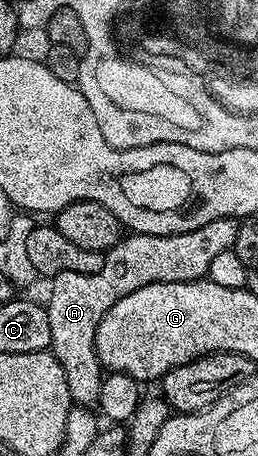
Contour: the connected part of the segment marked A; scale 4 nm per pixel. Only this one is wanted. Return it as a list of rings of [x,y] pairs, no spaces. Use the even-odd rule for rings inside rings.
[[[227,218],[225,220],[213,220],[204,226],[200,226],[191,232],[178,232],[174,236],[144,236],[141,234],[127,235],[115,248],[111,248],[109,252],[104,255],[104,266],[100,266],[100,270],[96,270],[96,274],[76,274],[75,272],[65,272],[59,276],[53,277],[49,281],[50,284],[50,301],[45,301],[44,307],[48,314],[48,326],[52,326],[52,338],[50,339],[49,351],[53,352],[54,357],[60,362],[60,366],[64,366],[64,374],[68,378],[68,394],[74,404],[85,404],[87,406],[97,405],[100,398],[100,388],[102,379],[104,377],[104,369],[100,358],[96,354],[96,330],[100,326],[100,322],[104,318],[104,314],[108,314],[108,310],[112,310],[112,306],[116,306],[116,302],[120,302],[120,298],[128,298],[128,294],[132,294],[132,290],[140,290],[140,286],[148,286],[156,282],[188,282],[189,280],[200,280],[206,276],[208,266],[212,266],[218,255],[231,251],[238,237],[239,221],[234,218]]]

